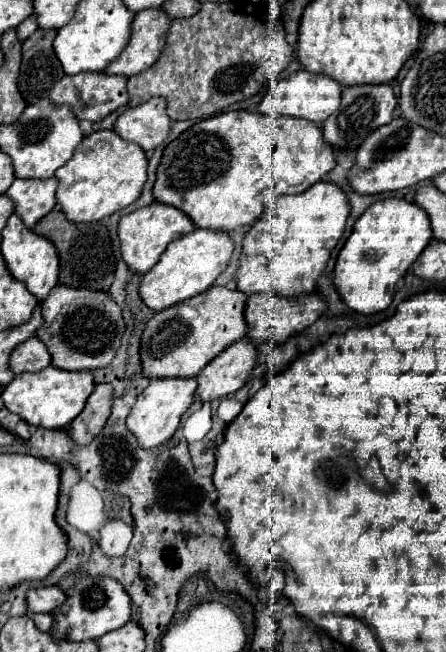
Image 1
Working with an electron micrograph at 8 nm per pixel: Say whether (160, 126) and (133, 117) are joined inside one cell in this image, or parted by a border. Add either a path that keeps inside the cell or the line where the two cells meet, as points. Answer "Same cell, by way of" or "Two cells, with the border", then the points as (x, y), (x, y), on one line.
Same cell, by way of (155, 118)

